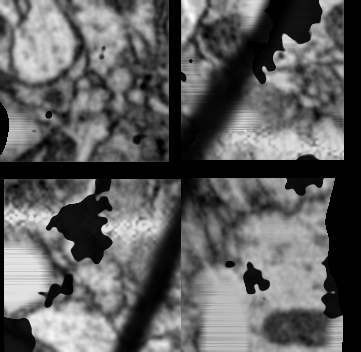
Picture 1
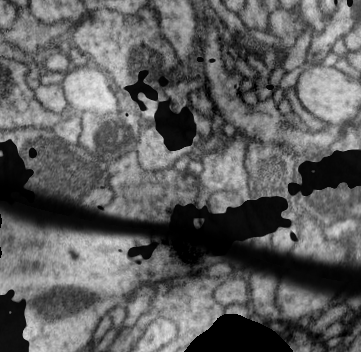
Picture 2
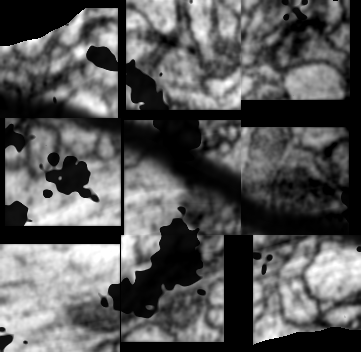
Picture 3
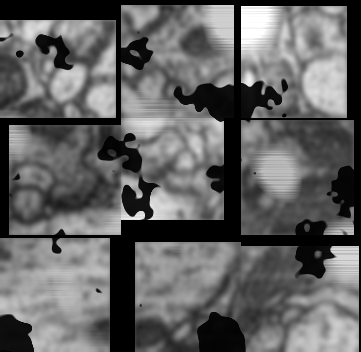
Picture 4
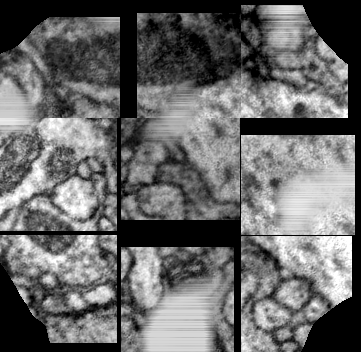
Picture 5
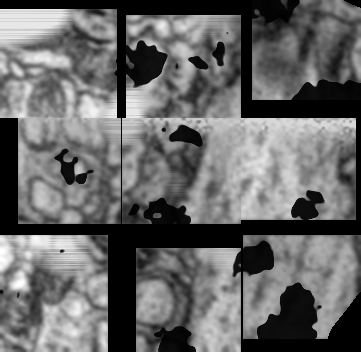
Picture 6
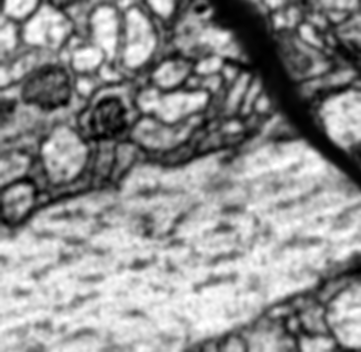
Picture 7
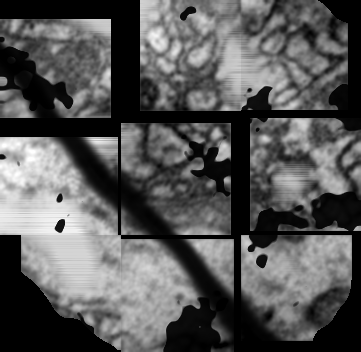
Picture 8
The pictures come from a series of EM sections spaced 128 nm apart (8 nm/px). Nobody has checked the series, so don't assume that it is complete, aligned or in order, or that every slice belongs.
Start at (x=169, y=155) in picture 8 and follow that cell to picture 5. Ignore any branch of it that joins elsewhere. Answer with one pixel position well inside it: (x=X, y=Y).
(x=144, y=280)

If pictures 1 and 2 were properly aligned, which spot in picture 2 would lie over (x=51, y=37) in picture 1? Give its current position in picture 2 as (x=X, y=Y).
(x=312, y=76)

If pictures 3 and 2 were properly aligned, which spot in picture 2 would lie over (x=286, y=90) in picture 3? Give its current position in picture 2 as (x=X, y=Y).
(x=304, y=98)

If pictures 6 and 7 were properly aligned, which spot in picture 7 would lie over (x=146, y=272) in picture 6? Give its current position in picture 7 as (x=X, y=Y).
(x=91, y=139)

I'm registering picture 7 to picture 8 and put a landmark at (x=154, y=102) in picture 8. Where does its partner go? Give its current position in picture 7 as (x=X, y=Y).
(x=121, y=115)

